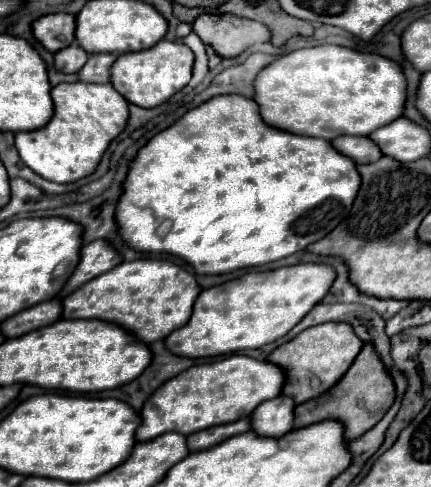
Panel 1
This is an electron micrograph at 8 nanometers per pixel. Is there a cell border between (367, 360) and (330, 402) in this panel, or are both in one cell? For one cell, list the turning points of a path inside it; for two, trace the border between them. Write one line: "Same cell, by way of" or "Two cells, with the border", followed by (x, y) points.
Same cell, by way of (356, 390)

